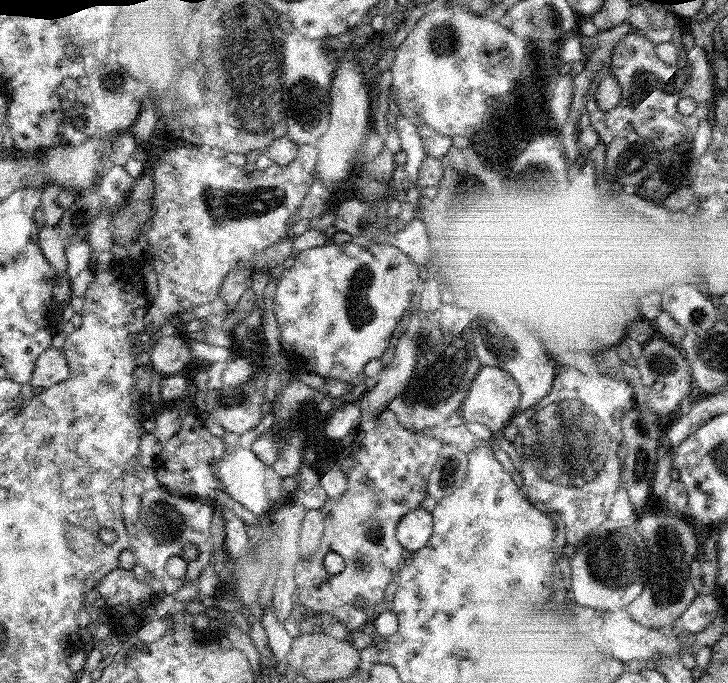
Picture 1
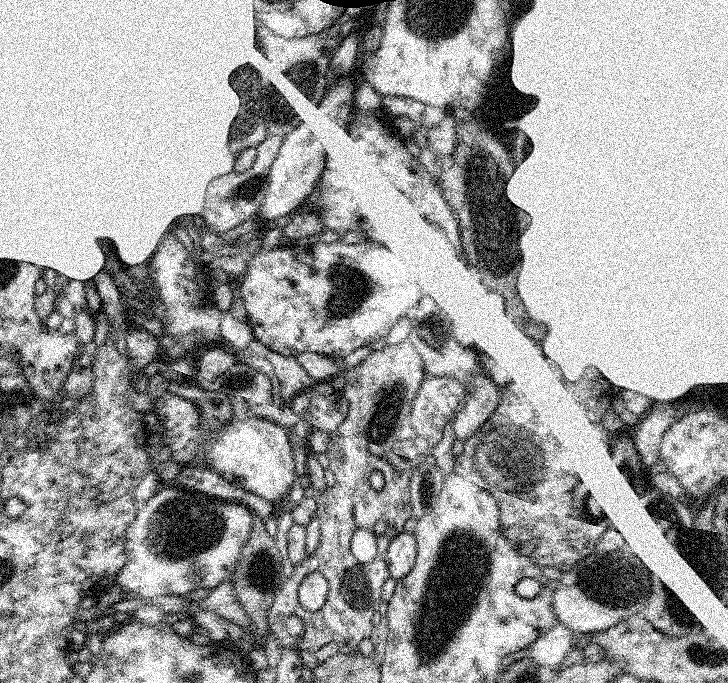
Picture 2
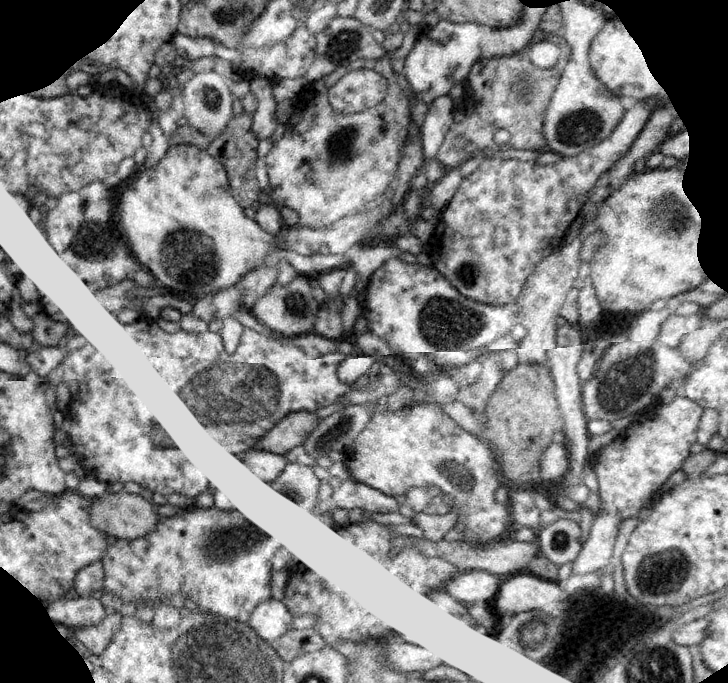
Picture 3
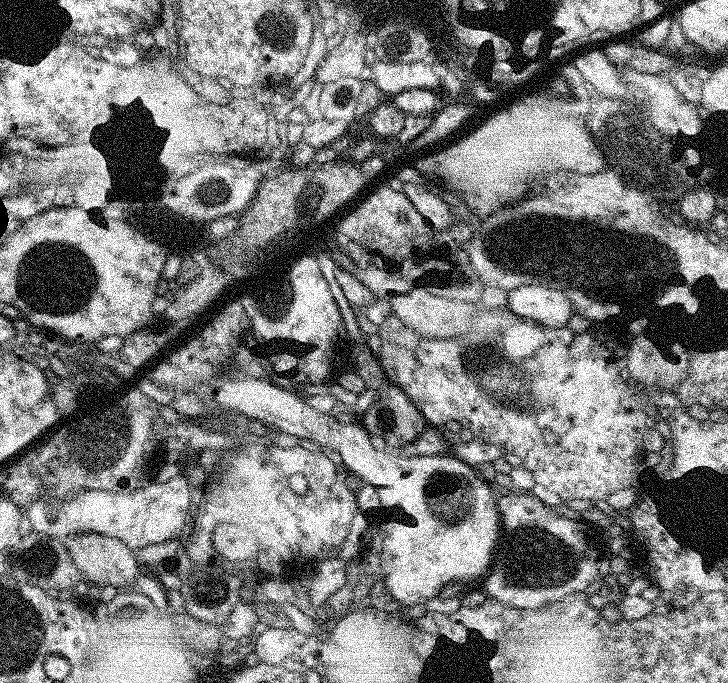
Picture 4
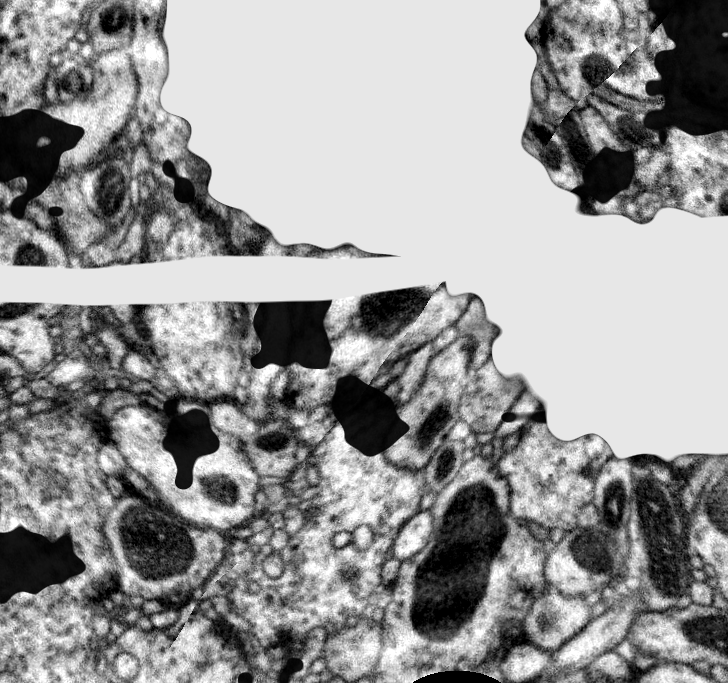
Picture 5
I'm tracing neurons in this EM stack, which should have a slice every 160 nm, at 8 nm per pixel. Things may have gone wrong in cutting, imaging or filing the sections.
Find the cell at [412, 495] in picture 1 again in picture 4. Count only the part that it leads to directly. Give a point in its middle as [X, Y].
[509, 382]

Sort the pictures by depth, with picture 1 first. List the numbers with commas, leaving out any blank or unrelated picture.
1, 2, 5, 4, 3

